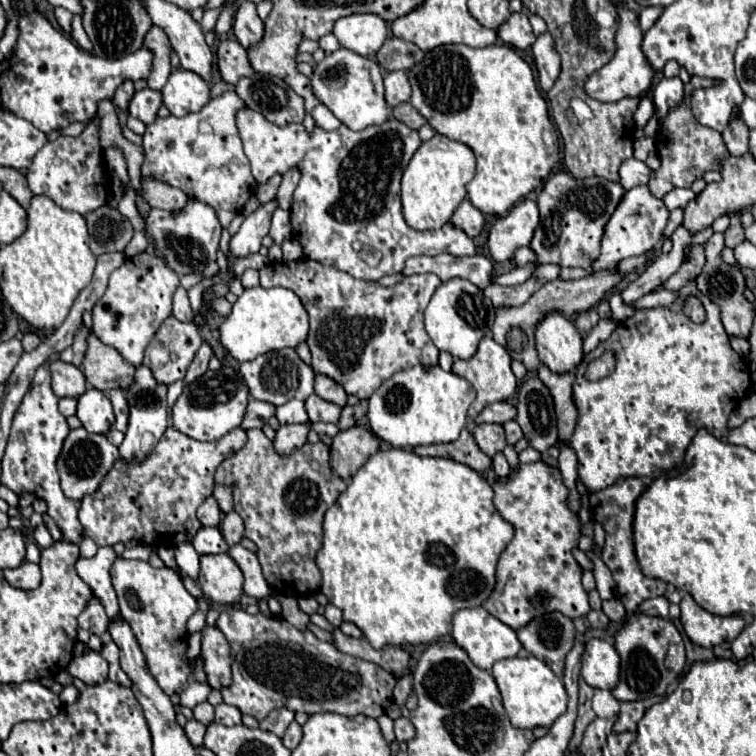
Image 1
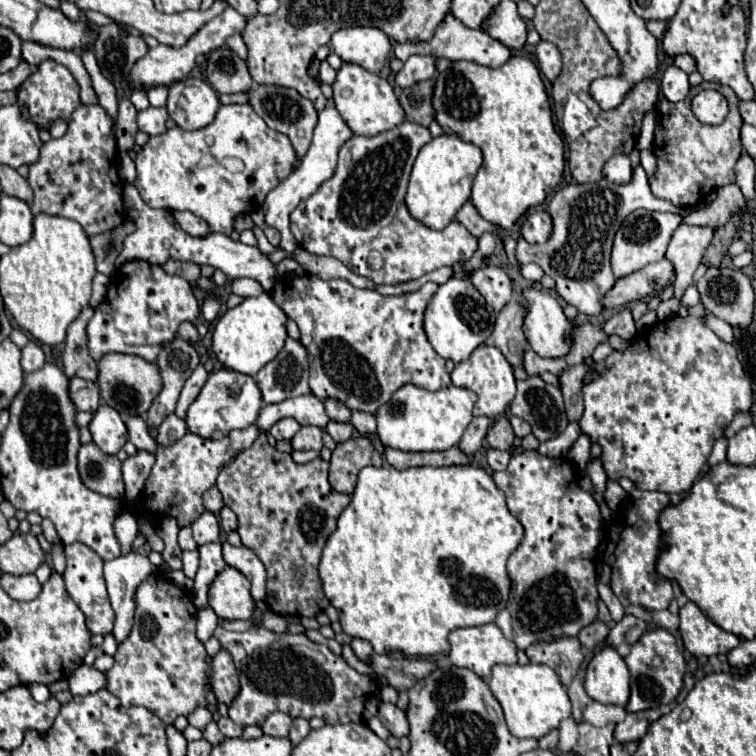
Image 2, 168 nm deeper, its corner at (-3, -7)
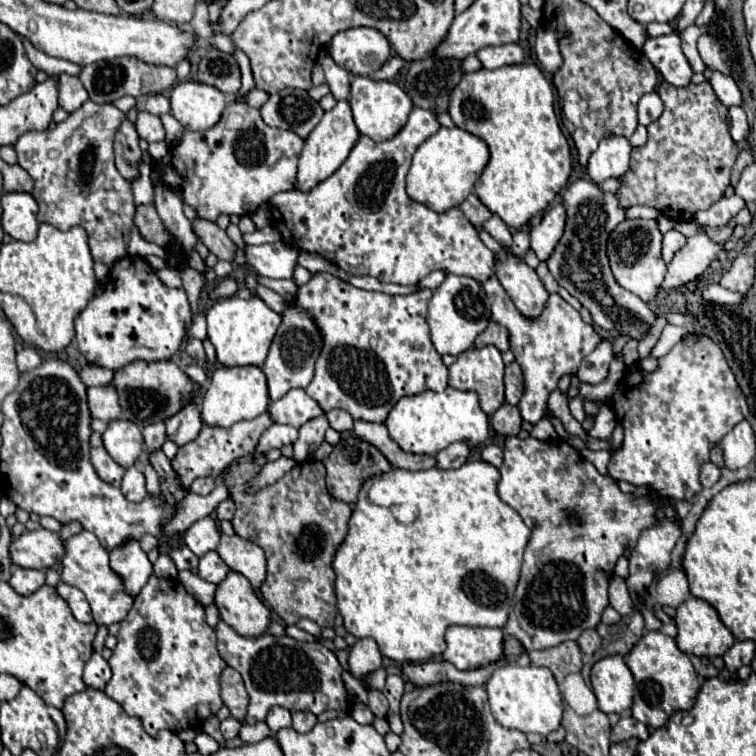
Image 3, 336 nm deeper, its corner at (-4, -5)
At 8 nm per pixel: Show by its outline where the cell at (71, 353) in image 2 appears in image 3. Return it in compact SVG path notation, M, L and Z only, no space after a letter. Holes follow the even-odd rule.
M85 366L81 370L81 380L87 384L87 386L105 386L113 380L113 372L107 370L107 368L101 368L101 366Z

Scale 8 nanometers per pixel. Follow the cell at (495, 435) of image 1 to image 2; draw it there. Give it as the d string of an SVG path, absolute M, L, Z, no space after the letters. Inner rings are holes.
M496 418L496 422L486 434L486 444L496 450L510 450L512 440L514 440L514 432L508 418Z

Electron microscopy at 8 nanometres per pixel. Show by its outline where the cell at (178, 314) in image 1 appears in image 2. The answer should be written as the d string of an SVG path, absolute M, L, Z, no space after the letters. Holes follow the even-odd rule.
M182 322L180 324L180 328L178 328L178 334L180 334L180 338L184 338L184 340L188 340L188 342L192 342L192 344L196 344L198 342L198 330L194 328L194 324L192 322Z

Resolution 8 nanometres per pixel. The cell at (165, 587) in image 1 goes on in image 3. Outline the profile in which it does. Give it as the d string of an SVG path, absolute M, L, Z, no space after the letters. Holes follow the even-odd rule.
M151 576L149 582L141 588L135 596L135 604L127 618L121 622L121 630L117 634L117 646L113 648L113 656L109 658L111 666L111 680L105 686L105 694L129 714L141 720L141 726L149 736L157 736L161 730L181 732L197 724L201 730L203 722L209 716L215 716L217 710L223 706L221 692L219 692L219 676L225 668L221 656L217 652L217 640L213 636L213 628L205 622L203 606L181 586L177 580Z

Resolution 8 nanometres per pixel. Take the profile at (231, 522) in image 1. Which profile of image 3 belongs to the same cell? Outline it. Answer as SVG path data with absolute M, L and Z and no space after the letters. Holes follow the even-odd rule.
M227 498L227 500L223 500L219 506L217 506L217 518L219 520L233 520L233 516L235 516L235 504L233 504L233 500L231 498Z

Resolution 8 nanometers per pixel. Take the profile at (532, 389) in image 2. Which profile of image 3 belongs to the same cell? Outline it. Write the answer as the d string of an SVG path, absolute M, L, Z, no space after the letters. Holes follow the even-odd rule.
M517 362L505 366L505 400L517 404L523 396L523 372Z

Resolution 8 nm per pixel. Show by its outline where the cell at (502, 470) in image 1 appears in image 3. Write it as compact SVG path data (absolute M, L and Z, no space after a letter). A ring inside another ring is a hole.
M491 444L491 446L485 446L483 450L481 450L481 458L485 460L485 462L489 462L489 464L493 464L493 466L501 466L503 464L503 450L499 448L499 446L495 446L495 444Z

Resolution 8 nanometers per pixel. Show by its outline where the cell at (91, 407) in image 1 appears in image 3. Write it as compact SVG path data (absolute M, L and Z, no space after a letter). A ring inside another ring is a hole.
M113 420L103 434L103 442L109 456L123 468L133 466L145 448L141 428L131 420Z

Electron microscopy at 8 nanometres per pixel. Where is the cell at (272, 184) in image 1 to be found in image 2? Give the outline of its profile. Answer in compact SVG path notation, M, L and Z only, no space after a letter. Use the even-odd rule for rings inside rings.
M254 84L250 90L248 90L248 98L250 98L250 106L254 108L254 112L276 132L282 132L290 138L294 150L296 150L296 162L294 162L294 168L296 170L304 158L304 154L308 152L308 146L312 142L312 130L316 126L316 110L312 106L312 102L304 96L300 96L296 90L292 88L284 88L284 86L260 86L260 84Z

